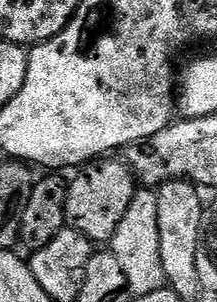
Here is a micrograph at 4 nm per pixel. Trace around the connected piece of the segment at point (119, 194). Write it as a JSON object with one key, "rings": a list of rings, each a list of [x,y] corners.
{"rings":[[[106,157],[85,169],[79,170],[78,175],[68,183],[68,201],[66,202],[66,226],[84,233],[95,245],[109,244],[116,233],[116,225],[124,221],[124,213],[128,213],[128,205],[132,205],[132,197],[136,190],[136,180],[129,167],[114,157]]]}

